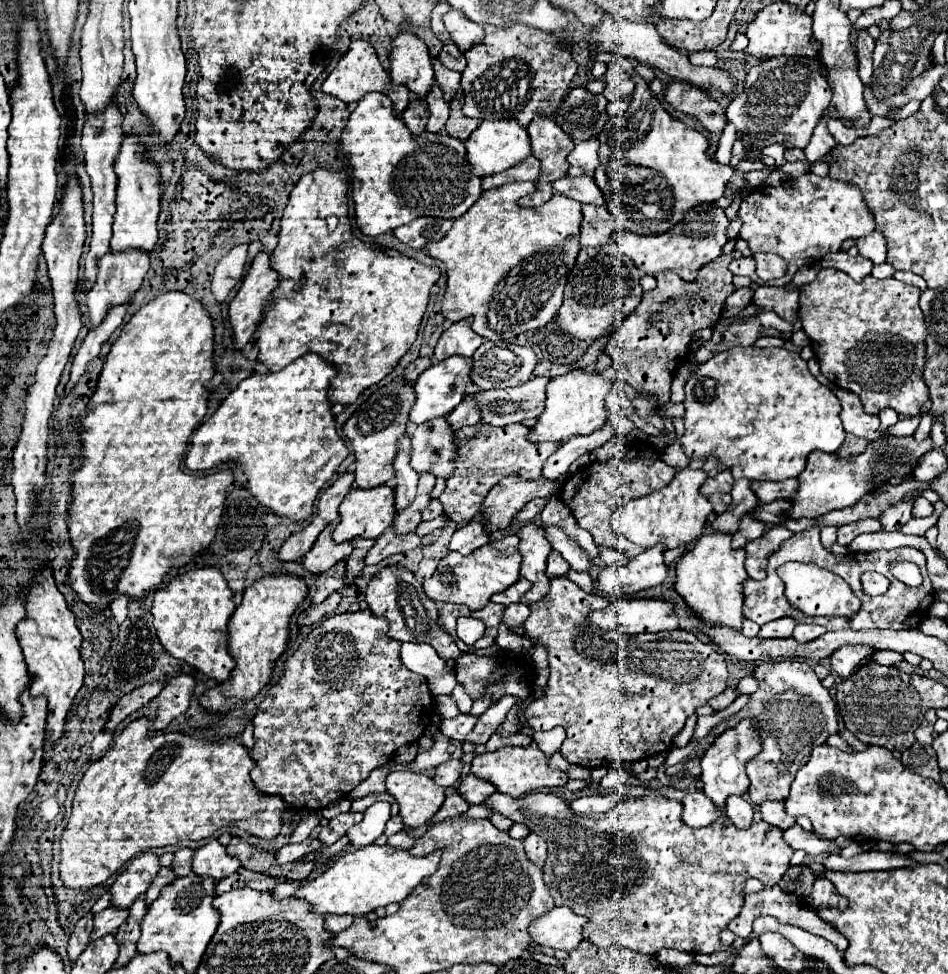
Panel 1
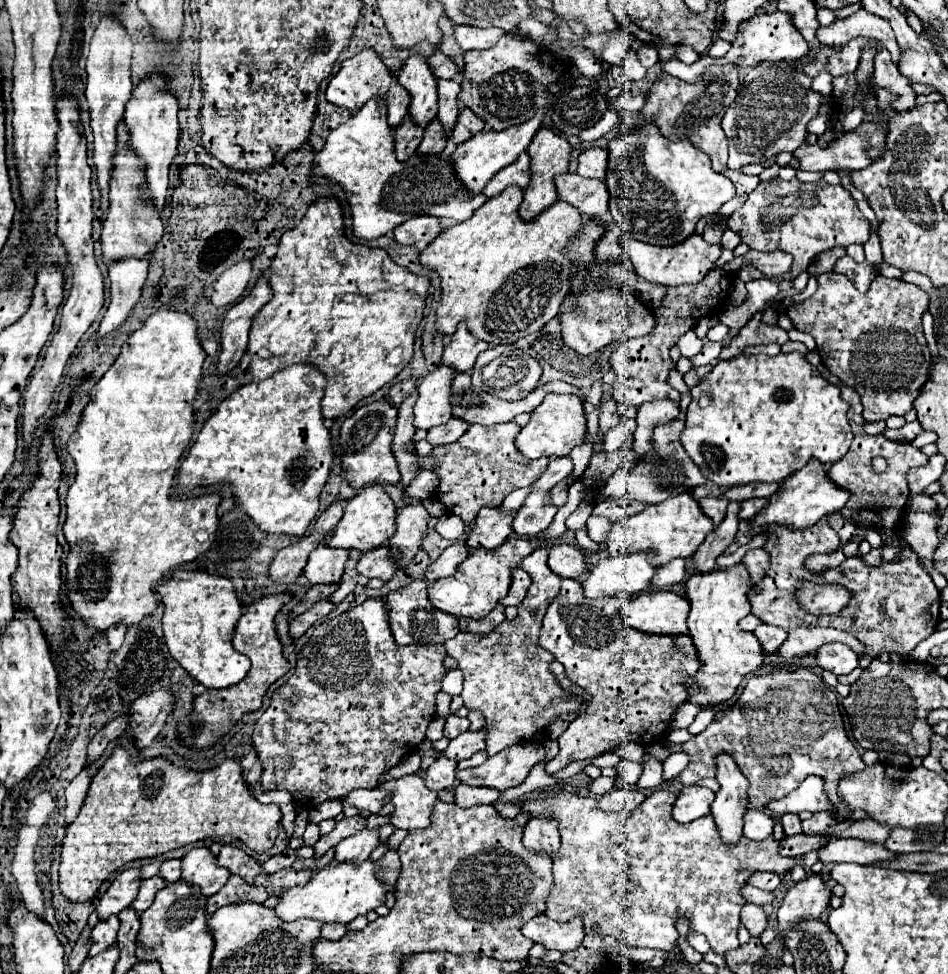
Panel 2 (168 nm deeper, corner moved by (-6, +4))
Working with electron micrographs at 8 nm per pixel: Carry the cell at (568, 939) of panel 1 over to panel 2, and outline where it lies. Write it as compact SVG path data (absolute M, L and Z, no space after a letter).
M538 914L528 920L520 932L536 944L542 944L546 950L568 952L582 944L584 926L582 916L576 916L570 922L554 922L546 914Z

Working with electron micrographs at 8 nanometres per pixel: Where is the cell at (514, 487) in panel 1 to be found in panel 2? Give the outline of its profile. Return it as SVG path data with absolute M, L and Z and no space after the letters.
M482 508L468 532L466 546L472 550L498 548L510 534L512 518L514 518L514 512L502 512L500 508Z

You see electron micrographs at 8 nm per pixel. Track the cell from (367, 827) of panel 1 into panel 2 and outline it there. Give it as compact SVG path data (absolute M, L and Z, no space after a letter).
M362 830L354 834L352 838L342 840L334 848L334 858L336 862L352 862L360 864L362 860L368 858L368 854L378 846L378 832L376 830Z

